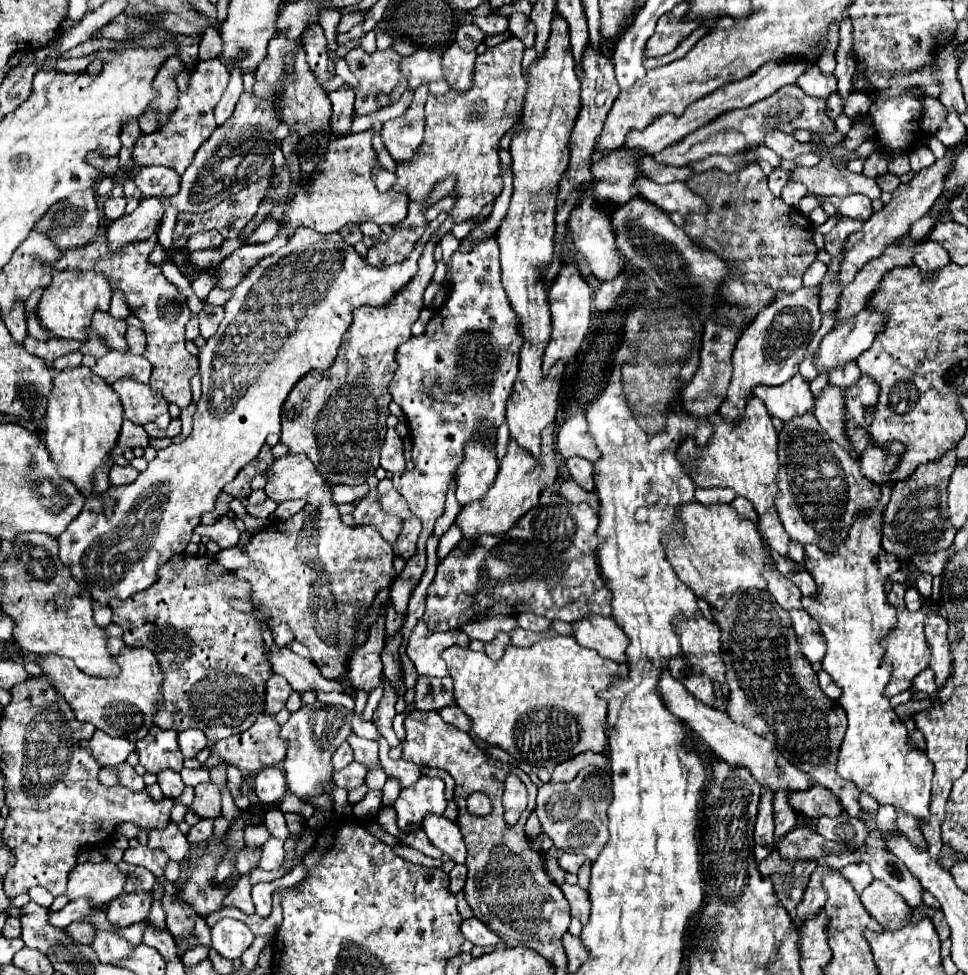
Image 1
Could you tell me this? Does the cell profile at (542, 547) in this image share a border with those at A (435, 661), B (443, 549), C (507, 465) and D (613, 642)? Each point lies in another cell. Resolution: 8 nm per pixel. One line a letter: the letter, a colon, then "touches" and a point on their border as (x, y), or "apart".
A: touches (437, 631)
B: touches (450, 551)
C: touches (521, 516)
D: touches (590, 616)

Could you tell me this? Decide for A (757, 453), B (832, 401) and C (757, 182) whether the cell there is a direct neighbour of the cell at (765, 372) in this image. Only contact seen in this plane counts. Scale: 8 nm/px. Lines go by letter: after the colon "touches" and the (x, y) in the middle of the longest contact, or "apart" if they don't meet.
A: touches (742, 411)
B: apart
C: touches (775, 296)

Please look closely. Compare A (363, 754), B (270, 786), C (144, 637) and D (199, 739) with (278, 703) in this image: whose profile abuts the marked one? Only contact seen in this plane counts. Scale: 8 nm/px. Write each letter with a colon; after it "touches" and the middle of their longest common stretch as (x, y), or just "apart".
A: apart
B: apart
C: touches (264, 692)
D: apart

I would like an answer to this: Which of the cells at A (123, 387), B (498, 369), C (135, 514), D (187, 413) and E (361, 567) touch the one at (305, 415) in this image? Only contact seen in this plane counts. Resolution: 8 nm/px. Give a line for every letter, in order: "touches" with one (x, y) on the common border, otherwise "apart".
A: apart
B: touches (396, 367)
C: touches (347, 331)
D: apart
E: touches (317, 469)

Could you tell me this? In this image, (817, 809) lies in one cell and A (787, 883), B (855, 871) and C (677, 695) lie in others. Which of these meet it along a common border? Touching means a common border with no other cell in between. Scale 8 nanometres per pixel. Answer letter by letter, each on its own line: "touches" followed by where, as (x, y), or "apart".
A: apart
B: apart
C: touches (801, 790)

